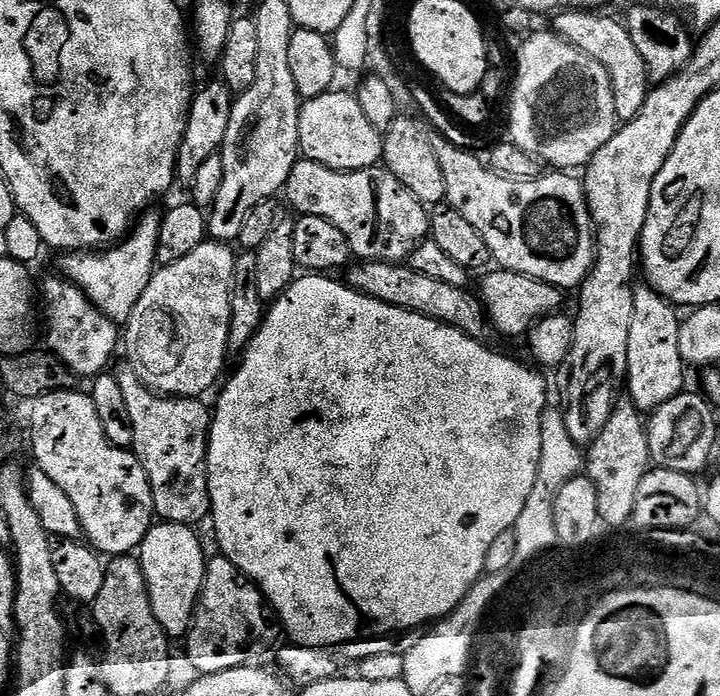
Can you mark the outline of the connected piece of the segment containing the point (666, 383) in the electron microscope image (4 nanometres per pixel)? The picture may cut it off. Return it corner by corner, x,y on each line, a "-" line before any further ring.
647,286
634,291
634,314
630,317
630,342
626,350
627,374
625,379
629,401
638,412
650,414
670,398
685,389
686,365
678,350
681,317
669,301

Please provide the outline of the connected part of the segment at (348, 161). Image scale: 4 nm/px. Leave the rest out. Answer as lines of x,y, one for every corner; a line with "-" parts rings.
336,91
323,92
301,103
300,117
298,118
298,138
300,139
300,151
303,159
313,160
330,170
338,170
339,172
357,172
377,167
384,159
382,133
374,126
370,126
370,121
366,119
366,113
362,110
362,106
358,106
355,95
351,91

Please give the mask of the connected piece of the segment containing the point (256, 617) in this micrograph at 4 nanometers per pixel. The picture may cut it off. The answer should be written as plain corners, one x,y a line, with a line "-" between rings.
216,554
213,560
211,557
204,566
202,590
186,637
188,664
193,673
201,676
218,674
222,670
234,670
243,664
259,661
259,656
277,643
277,625
274,620
272,625
271,619
273,617
264,595
240,573
238,566
234,566
234,562
227,560
223,554

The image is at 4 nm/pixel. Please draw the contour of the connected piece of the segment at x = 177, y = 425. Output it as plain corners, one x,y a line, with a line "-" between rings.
124,366
121,372
115,373
118,386
122,386
122,399
126,402
126,411
130,413
130,422
134,425
134,442
131,451
136,453
138,462
142,462
142,470
146,470
146,478
150,478
150,486
154,494
156,515
161,521
170,524
186,524
200,526
209,519
212,511
210,494
208,493
208,431
212,429
212,412
200,398
183,396
161,396
147,388
138,378
138,374
130,366

